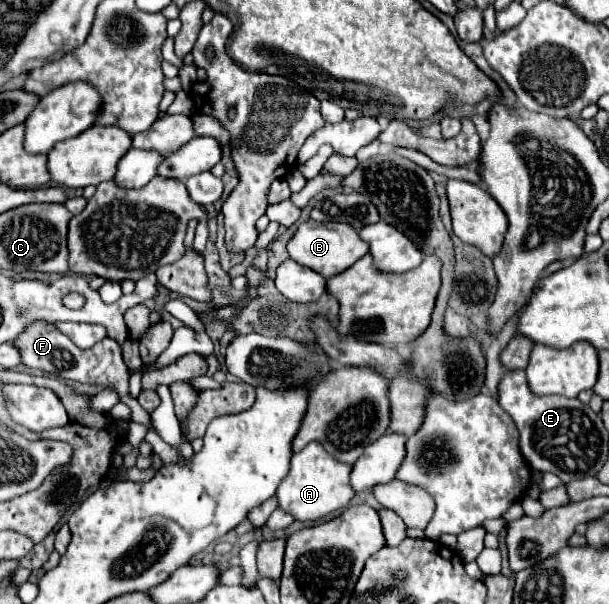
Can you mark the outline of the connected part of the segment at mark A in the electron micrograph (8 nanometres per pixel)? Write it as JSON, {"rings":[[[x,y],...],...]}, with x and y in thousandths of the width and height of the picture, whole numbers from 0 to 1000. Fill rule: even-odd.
{"rings":[[[507,733],[498,747],[478,757],[478,776],[465,800],[455,810],[458,839],[475,846],[491,863],[517,863],[540,849],[570,839],[583,823],[583,813],[573,800],[576,770],[557,767],[550,757],[537,753],[527,733]]]}

